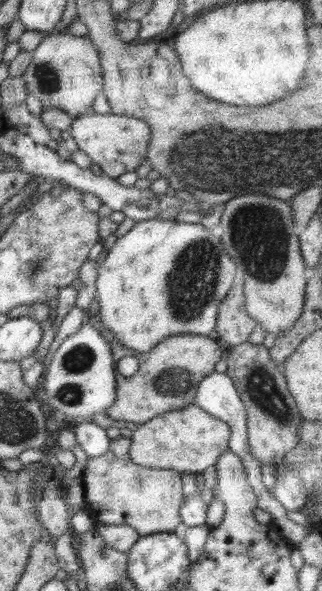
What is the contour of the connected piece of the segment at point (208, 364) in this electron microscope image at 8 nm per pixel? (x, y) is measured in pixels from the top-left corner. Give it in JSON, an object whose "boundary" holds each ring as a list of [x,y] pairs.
{"boundary":[[[90,259],[81,265],[76,282],[77,299],[75,299],[75,304],[90,317],[93,327],[101,333],[101,336],[105,337],[105,341],[109,342],[114,362],[132,355],[139,359],[139,370],[132,376],[124,377],[121,373],[116,373],[116,397],[114,403],[107,407],[105,413],[115,421],[125,421],[130,426],[136,427],[157,416],[165,415],[191,404],[201,379],[211,374],[215,370],[215,365],[226,357],[226,347],[219,341],[211,340],[208,335],[182,334],[170,336],[157,344],[151,352],[133,352],[131,348],[125,348],[123,344],[115,340],[111,331],[101,326],[96,315],[88,312],[89,305],[95,300],[95,282],[99,267],[100,264],[96,260]]]}

